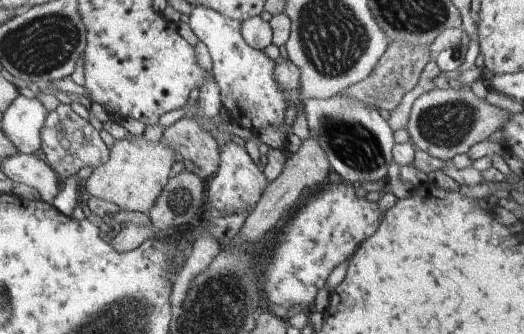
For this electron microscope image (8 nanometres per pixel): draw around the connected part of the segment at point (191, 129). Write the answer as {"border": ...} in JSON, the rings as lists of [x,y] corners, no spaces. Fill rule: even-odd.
{"border":[[[183,117],[163,131],[161,142],[172,148],[185,169],[207,182],[217,172],[220,148],[195,120]]]}

